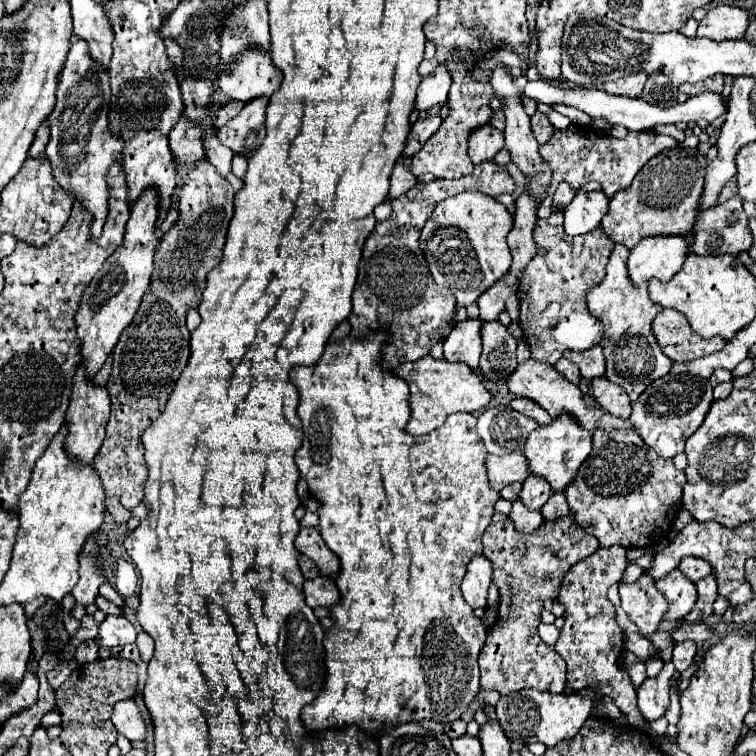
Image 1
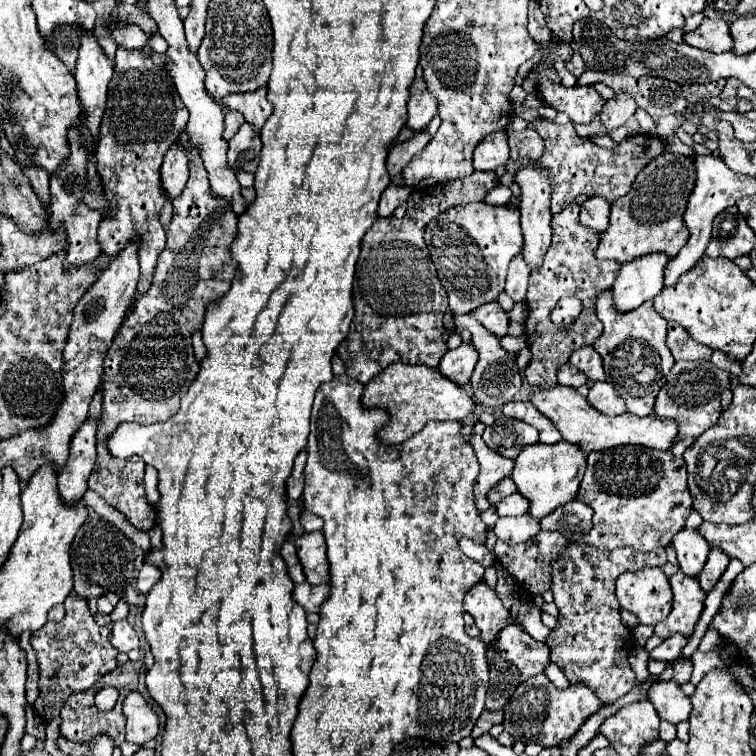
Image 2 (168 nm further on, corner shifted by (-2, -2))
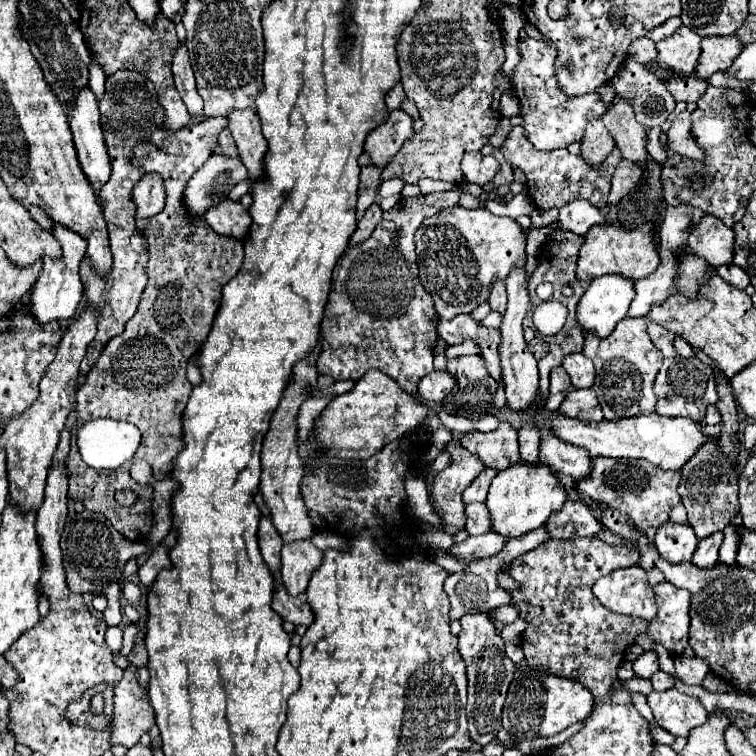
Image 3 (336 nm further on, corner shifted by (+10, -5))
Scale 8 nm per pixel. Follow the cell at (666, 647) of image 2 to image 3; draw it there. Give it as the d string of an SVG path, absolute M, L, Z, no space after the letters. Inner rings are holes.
M654 650L644 652L634 660L634 672L640 678L650 678L656 670L658 670L658 654Z

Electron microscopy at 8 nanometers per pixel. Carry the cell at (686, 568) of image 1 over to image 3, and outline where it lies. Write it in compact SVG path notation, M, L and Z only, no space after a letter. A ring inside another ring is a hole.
M666 522L658 528L654 542L664 560L672 564L680 564L680 562L692 560L698 538L688 524Z

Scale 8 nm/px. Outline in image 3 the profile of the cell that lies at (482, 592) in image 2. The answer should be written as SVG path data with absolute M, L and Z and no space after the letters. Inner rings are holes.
M472 612L468 616L460 618L462 632L458 640L458 650L466 662L468 670L468 704L466 704L466 716L470 726L470 736L478 744L490 744L494 736L500 732L500 712L506 698L506 690L512 682L512 676L516 672L516 664L506 656L504 652L504 640L498 636L494 624L488 620L482 612Z

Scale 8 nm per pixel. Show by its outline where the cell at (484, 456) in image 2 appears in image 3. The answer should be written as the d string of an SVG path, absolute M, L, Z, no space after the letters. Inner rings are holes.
M456 438L446 446L446 450L452 454L452 464L434 476L432 506L442 516L444 530L456 534L464 530L466 520L462 492L478 478L486 464L480 464L478 456L472 456L472 452L468 452Z

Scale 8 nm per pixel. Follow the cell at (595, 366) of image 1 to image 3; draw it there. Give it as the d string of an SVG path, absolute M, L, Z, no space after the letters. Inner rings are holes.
M582 352L568 354L562 362L564 370L568 372L572 386L576 388L590 388L594 384L594 364Z

